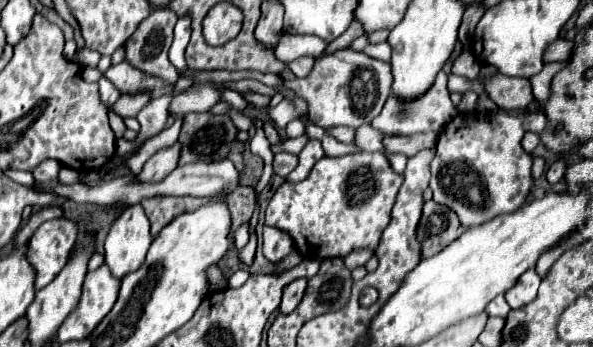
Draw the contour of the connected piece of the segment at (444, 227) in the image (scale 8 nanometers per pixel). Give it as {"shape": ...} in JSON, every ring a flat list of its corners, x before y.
{"shape":[[433,200,425,202,419,228,417,228,417,236,421,244,421,258,435,256,453,240,457,240,463,232,465,228,461,226,455,212,451,212,447,206,435,204]]}

